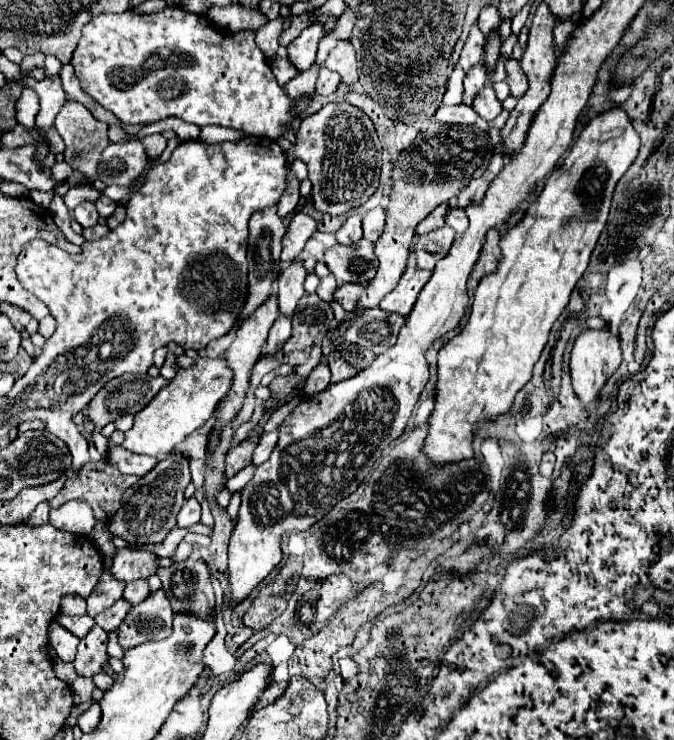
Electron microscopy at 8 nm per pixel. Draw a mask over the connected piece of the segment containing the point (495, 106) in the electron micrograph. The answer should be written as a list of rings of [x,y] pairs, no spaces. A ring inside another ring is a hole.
[[[486,83],[486,85],[478,91],[478,95],[476,95],[474,101],[472,101],[472,107],[474,107],[474,111],[476,111],[482,119],[486,119],[486,121],[492,121],[496,115],[502,113],[502,103],[496,99],[494,89],[492,89],[490,83]]]

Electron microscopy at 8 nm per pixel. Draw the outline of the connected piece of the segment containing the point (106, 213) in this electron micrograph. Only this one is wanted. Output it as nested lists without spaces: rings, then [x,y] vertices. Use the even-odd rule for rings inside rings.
[[[100,197],[98,201],[96,201],[96,209],[98,209],[98,213],[100,213],[100,217],[110,217],[112,213],[114,213],[114,209],[116,209],[116,201],[112,201],[112,199],[108,199],[108,197]]]

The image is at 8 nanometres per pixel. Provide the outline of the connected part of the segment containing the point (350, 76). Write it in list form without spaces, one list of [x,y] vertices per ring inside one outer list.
[[[338,41],[338,45],[330,51],[326,63],[330,71],[336,71],[344,83],[354,83],[358,81],[358,63],[356,63],[356,53],[350,41]]]

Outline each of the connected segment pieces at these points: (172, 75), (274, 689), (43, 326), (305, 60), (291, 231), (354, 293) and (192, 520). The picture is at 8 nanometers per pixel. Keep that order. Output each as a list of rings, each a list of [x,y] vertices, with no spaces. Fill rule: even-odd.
[[[166,7],[158,13],[136,13],[130,9],[120,15],[100,13],[92,17],[82,29],[82,37],[72,55],[72,67],[80,87],[126,125],[154,123],[174,115],[198,127],[220,125],[244,131],[246,135],[278,141],[286,137],[282,129],[294,123],[290,121],[292,101],[286,91],[280,89],[264,53],[256,47],[254,31],[240,31],[234,35],[216,33],[206,17],[188,13],[180,7]]]
[[[282,681],[282,683],[272,683],[272,685],[266,689],[266,693],[264,693],[262,701],[260,701],[256,707],[260,709],[260,707],[264,707],[264,705],[268,705],[268,703],[276,701],[276,699],[280,697],[280,693],[282,693],[286,687],[288,687],[288,685],[286,685],[286,681]]]
[[[52,315],[44,317],[42,321],[38,321],[38,333],[40,333],[42,337],[50,337],[50,335],[54,333],[54,329],[56,329],[56,321],[54,321]]]
[[[312,25],[308,27],[308,31],[302,31],[302,35],[296,37],[296,41],[288,45],[288,59],[298,71],[306,71],[312,67],[322,37],[324,37],[324,27]]]
[[[296,213],[282,237],[282,261],[294,261],[294,257],[300,255],[300,251],[304,249],[304,243],[312,237],[312,233],[316,231],[316,221],[310,215],[304,213]]]
[[[344,283],[334,289],[334,301],[340,303],[346,313],[350,313],[354,311],[360,293],[362,293],[362,287],[358,283]]]
[[[190,497],[178,513],[178,527],[192,527],[200,521],[200,503],[196,497]]]

